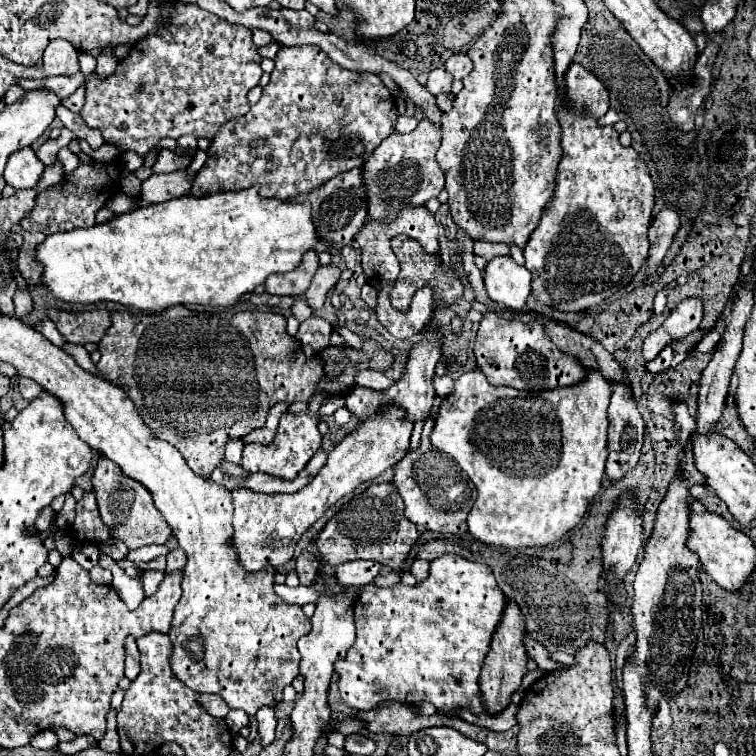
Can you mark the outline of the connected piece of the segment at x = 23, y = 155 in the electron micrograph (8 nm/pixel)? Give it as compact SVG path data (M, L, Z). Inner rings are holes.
M32 147L18 149L10 155L4 171L4 179L14 189L30 189L38 183L40 175L44 171L42 161L36 157Z

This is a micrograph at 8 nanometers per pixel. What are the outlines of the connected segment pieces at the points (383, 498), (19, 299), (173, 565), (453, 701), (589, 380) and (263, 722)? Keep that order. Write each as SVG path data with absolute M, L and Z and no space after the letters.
M392 483L370 485L362 495L348 501L346 509L340 509L314 539L320 563L338 567L340 563L354 559L372 559L390 569L400 569L412 545L418 539L418 529L404 517L404 503Z
M16 291L14 307L16 307L16 317L18 319L24 319L32 313L32 299L30 299L28 291Z
M174 549L174 553L172 553L172 555L168 555L166 559L168 559L168 565L166 565L166 573L174 573L174 571L180 571L180 569L184 567L184 563L186 563L186 557L184 557L184 553L176 553L176 549Z
M452 553L432 559L430 575L414 587L394 585L380 589L376 585L366 585L354 605L356 641L348 649L346 659L334 665L342 701L358 711L372 711L382 701L402 701L406 705L430 701L444 715L462 709L472 713L486 713L482 693L478 689L478 675L488 653L490 637L500 621L504 603L506 597L496 585L488 565L468 561Z
M480 369L454 379L454 389L442 399L430 443L452 455L478 489L478 499L468 513L468 531L474 539L502 547L548 545L568 533L588 511L605 476L606 409L612 385L596 369L586 369L586 377L570 387L548 391L518 391L494 387Z
M260 707L256 713L258 719L258 737L262 741L262 746L271 744L275 738L276 717L272 707Z

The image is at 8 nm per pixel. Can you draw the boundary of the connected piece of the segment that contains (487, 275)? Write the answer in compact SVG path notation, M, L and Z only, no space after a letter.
M494 257L492 261L488 261L486 269L484 269L484 285L486 285L486 291L488 295L504 305L504 307L510 307L514 311L520 311L524 305L526 305L526 297L530 295L530 277L532 273L528 273L528 269L524 265L516 265L516 261L512 257Z

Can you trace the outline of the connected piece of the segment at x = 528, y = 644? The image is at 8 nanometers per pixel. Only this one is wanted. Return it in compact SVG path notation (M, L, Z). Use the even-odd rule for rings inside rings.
M524 637L524 647L526 647L528 657L532 657L536 661L536 665L542 667L544 671L553 671L562 665L559 662L552 661L552 659L548 659L548 651L538 641L534 641L532 637Z

